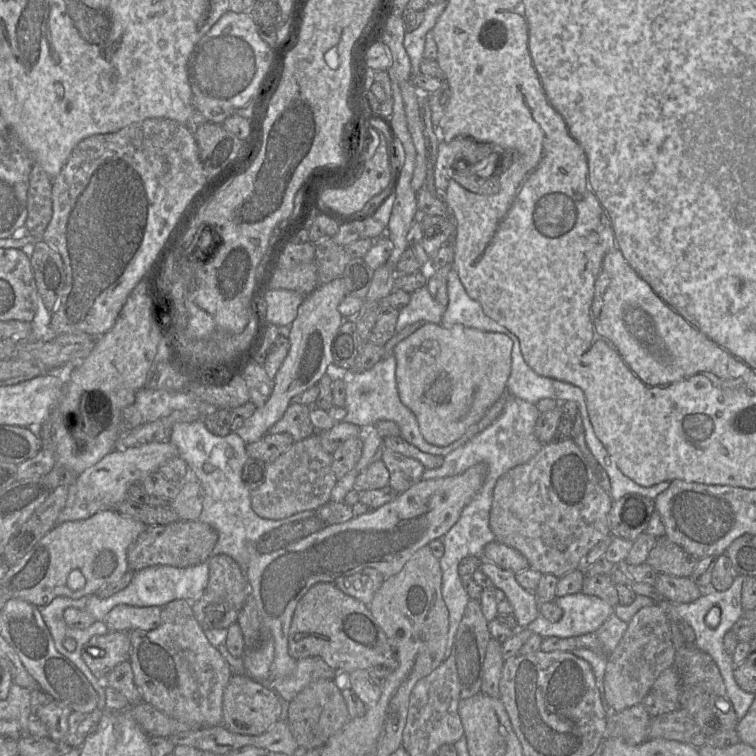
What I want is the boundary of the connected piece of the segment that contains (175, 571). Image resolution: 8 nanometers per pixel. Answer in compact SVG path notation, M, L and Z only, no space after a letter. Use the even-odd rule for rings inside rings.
M209 559L201 564L185 568L169 565L146 567L134 573L130 584L120 592L101 598L97 595L88 596L85 611L90 613L95 621L105 621L108 613L117 605L130 605L136 607L159 606L165 607L171 601L184 599L195 602L205 591L209 581Z

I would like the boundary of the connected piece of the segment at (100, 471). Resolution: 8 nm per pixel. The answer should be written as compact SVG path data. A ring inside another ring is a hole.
M170 441L151 442L125 451L113 450L98 463L78 475L68 486L68 498L65 507L60 512L57 525L68 521L78 521L90 518L99 511L115 509L115 506L127 499L128 489L135 483L140 483L145 477L159 470L169 459L179 456L177 447Z

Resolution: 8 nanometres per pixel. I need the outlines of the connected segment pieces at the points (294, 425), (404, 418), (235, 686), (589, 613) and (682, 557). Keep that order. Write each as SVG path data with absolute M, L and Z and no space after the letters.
M290 404L282 418L268 429L267 434L288 433L294 441L300 441L316 433L310 421L310 406Z
M392 355L387 358L381 359L369 370L360 373L353 372L352 370L347 372L341 372L341 374L343 375L346 391L344 404L346 415L343 418L343 422L357 425L361 429L368 429L370 427L373 427L376 422L381 420L393 421L398 425L400 429L400 436L405 441L414 445L422 452L432 455L444 457L451 451L465 444L476 434L487 428L497 419L497 417L502 412L506 402L506 396L508 395L508 393L505 393L502 397L500 397L488 409L482 419L478 423L470 426L459 439L457 439L448 446L439 447L428 443L424 439L420 432L418 421L415 415L401 402L397 389L395 369L396 360L395 357Z
M245 674L232 675L224 689L221 725L234 734L260 736L284 718L285 707L286 704L266 682L254 680Z
M581 591L556 597L553 602L563 611L559 621L550 622L539 614L527 626L533 633L543 638L569 638L595 633L614 613L615 608L606 601Z
M663 535L657 538L646 563L658 574L691 578L699 560L671 541L666 535Z

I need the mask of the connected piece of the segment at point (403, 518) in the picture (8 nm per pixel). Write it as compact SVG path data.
M477 464L456 476L421 479L378 508L370 509L342 523L326 525L320 531L268 554L259 553L256 544L247 543L250 561L246 568L246 577L250 586L250 594L256 600L261 618L271 630L275 644L275 656L270 667L269 679L287 677L296 668L297 660L288 653L289 630L297 603L313 585L319 582L334 583L337 578L353 574L365 567L376 569L385 578L397 574L418 549L428 545L434 539L442 538L457 522L463 508L481 488L485 476L486 466Z

